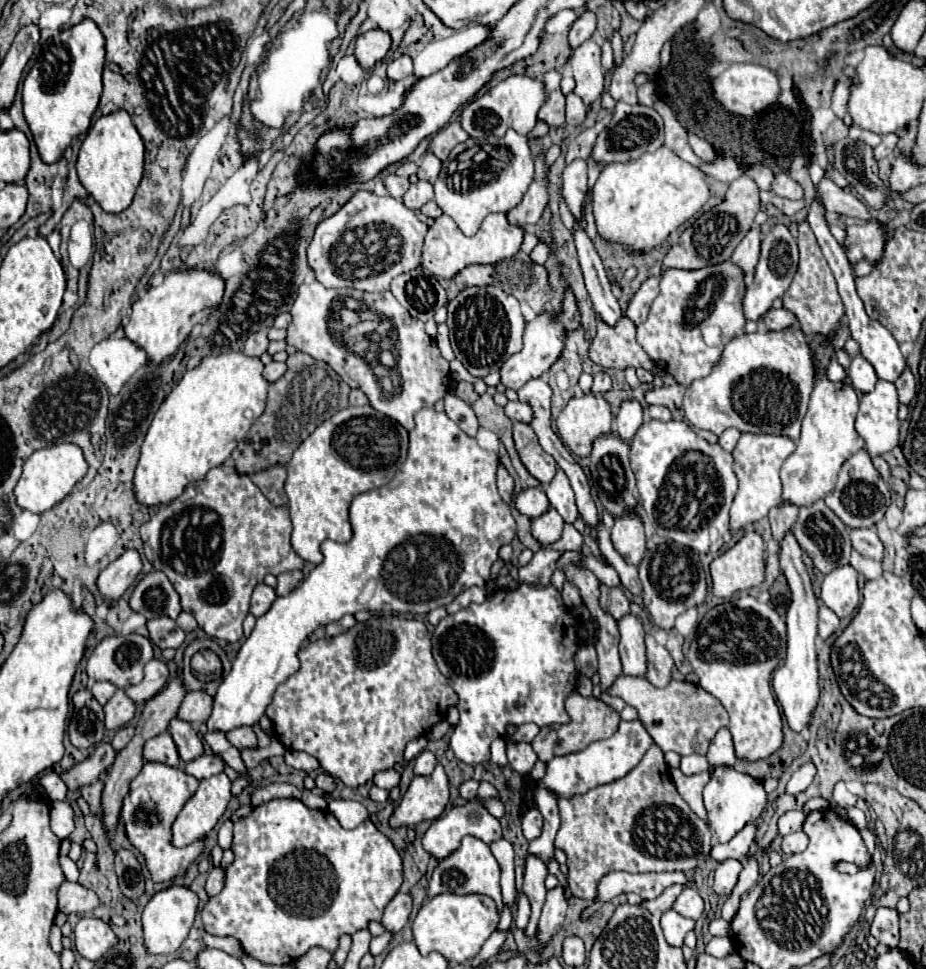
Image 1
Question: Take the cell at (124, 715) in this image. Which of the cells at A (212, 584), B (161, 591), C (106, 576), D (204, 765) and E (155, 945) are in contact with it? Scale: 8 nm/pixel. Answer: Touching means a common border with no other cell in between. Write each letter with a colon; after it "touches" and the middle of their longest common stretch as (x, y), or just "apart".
A: apart
B: apart
C: apart
D: apart
E: apart

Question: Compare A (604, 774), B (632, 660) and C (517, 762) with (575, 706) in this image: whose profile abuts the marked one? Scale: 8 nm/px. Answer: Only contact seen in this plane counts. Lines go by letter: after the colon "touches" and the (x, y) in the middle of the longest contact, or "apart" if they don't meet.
A: touches (588, 746)
B: apart
C: touches (534, 750)

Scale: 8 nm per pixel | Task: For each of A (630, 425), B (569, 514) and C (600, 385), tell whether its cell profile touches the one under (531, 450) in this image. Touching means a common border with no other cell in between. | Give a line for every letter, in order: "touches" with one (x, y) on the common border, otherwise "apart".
A: apart
B: touches (552, 478)
C: apart

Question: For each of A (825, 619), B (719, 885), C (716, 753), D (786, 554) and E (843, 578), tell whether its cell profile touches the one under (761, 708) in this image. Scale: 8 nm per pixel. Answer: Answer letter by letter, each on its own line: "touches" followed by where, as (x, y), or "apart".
A: apart
B: apart
C: touches (732, 742)
D: touches (779, 666)
E: apart

